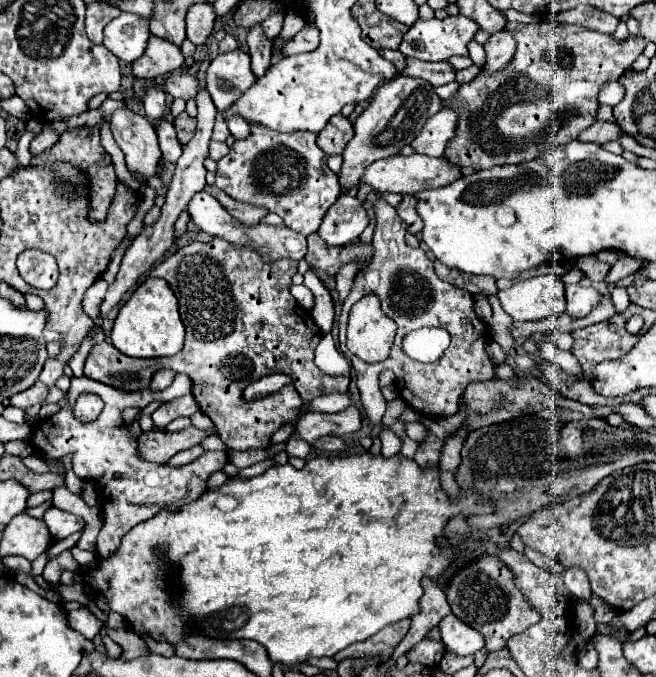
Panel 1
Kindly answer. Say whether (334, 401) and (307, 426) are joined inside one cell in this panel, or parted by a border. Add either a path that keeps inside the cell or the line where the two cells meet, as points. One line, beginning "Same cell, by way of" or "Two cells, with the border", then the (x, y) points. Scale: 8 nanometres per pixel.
Two cells, with the border (310, 409), (312, 411), (322, 413), (339, 413), (340, 411), (347, 409), (351, 404)

